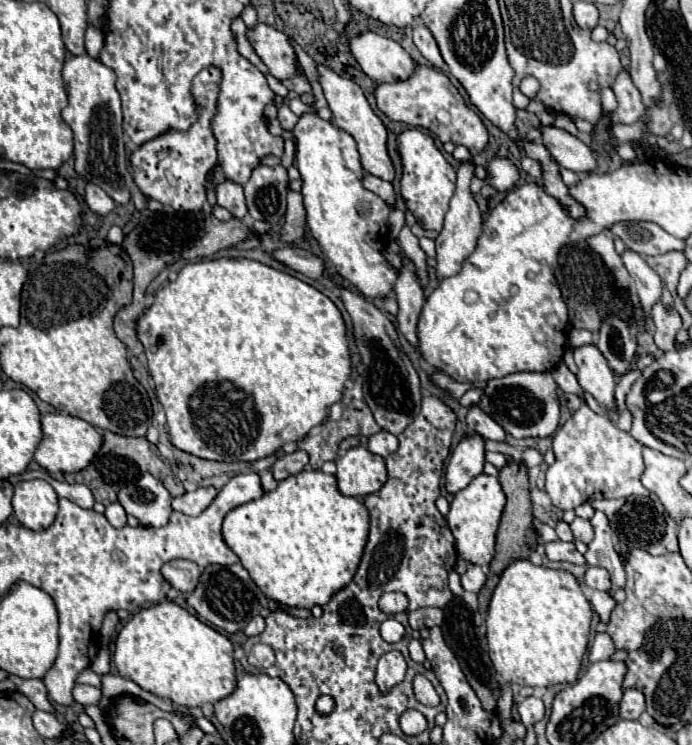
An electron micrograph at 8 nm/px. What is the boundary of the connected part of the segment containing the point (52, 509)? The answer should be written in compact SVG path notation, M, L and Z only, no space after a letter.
M22 480L14 486L15 519L30 530L48 528L58 512L58 496L46 480Z

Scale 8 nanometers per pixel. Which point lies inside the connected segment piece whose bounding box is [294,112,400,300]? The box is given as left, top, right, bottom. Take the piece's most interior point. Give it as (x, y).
(351, 224)

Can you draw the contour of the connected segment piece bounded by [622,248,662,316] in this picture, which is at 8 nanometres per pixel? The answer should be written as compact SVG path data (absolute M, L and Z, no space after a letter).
M626 248L622 252L622 260L624 260L624 266L628 268L628 274L634 280L634 288L636 288L636 292L640 296L644 314L648 316L652 304L656 304L660 300L660 296L662 296L660 276L656 276L656 272L652 272L652 268L646 264L646 260L640 254L632 252L630 248Z

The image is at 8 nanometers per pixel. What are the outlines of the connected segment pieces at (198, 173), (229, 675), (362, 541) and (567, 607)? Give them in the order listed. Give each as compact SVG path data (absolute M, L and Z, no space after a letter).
M204 68L192 84L192 94L198 102L198 122L188 132L166 132L140 148L130 156L136 186L146 198L154 198L176 212L200 212L206 204L206 174L216 164L216 136L212 132L212 116L218 106L222 72L220 68Z
M164 600L150 608L142 608L136 612L118 632L116 636L116 650L114 650L114 664L118 672L130 680L134 680L142 690L152 692L162 698L170 698L176 706L196 708L206 702L218 702L226 698L236 686L234 674L234 660L232 660L232 642L210 628L208 624L200 622L182 606Z
M302 470L282 480L276 490L228 512L222 524L222 536L264 596L296 608L324 606L352 580L360 564L368 540L368 510L360 500L340 494L334 476L320 470Z
M530 560L512 562L494 588L485 619L494 670L520 686L572 684L588 646L590 620L592 606L570 572L534 566Z

